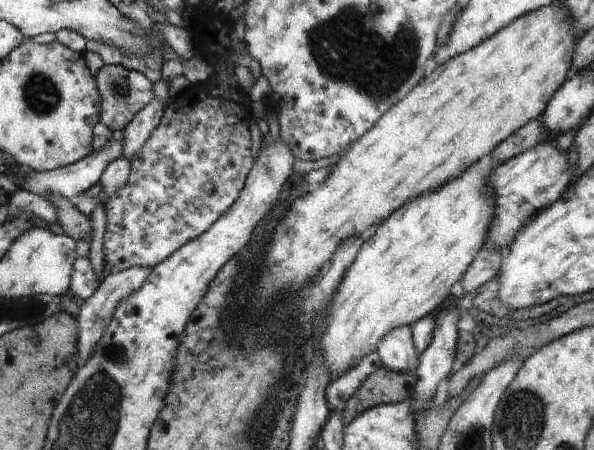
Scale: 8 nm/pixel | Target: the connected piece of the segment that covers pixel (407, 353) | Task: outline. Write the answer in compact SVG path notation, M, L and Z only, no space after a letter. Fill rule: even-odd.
M399 326L389 330L377 342L374 350L382 365L396 372L416 372L419 367L420 354L417 354L412 340L412 328Z

